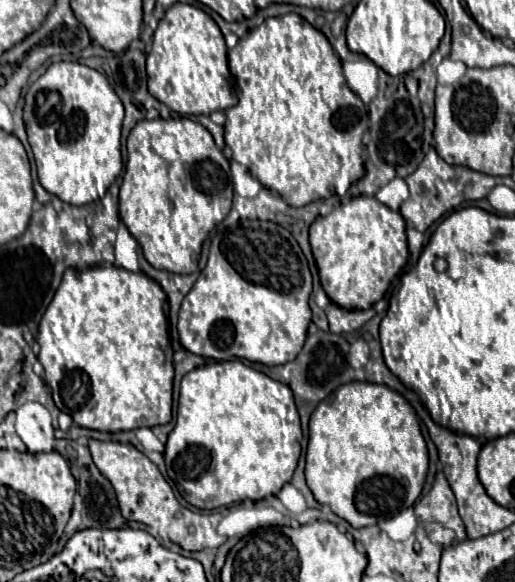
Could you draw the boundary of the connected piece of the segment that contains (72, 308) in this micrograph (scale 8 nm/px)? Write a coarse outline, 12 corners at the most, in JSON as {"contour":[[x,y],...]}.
{"contour":[[68,269],[38,329],[60,411],[116,433],[172,419],[168,299]]}

